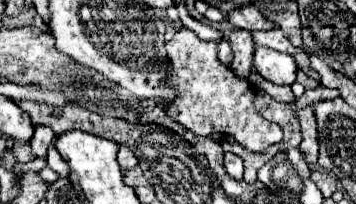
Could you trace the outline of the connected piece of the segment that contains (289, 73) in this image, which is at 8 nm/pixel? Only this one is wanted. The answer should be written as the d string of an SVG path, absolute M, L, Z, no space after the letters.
M267 47L255 49L255 69L257 73L275 85L293 85L297 77L295 61L287 53L277 53Z

